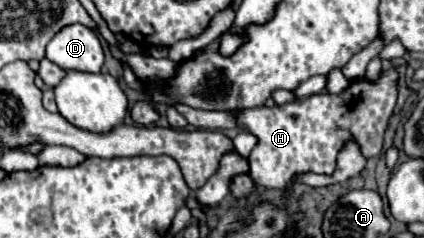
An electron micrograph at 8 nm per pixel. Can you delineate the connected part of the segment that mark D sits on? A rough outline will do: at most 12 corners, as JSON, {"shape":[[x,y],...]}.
{"shape":[[80,23],[62,27],[46,57],[66,71],[100,73],[98,35]]}

